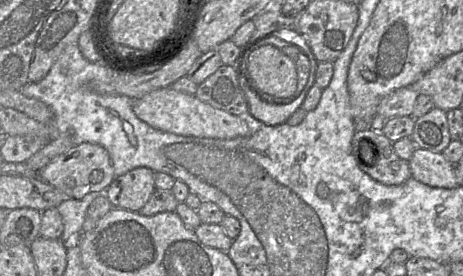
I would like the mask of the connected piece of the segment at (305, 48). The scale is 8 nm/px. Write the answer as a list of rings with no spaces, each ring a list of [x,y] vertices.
[[[294,29],[297,35],[297,38],[289,40],[288,38],[284,38],[284,40],[289,41],[289,43],[293,43],[302,49],[302,51],[306,54],[310,62],[310,71],[308,81],[299,94],[297,98],[295,98],[291,102],[275,102],[272,100],[268,100],[265,97],[262,97],[260,93],[258,93],[252,86],[250,85],[248,79],[245,74],[241,71],[238,71],[238,81],[241,89],[244,91],[247,103],[248,103],[248,113],[251,118],[254,118],[254,122],[258,122],[258,126],[260,124],[265,125],[278,125],[281,123],[285,123],[287,119],[298,109],[301,107],[306,94],[310,90],[310,88],[315,83],[315,73],[318,61],[314,58],[309,45],[306,40],[302,36],[302,34]]]

